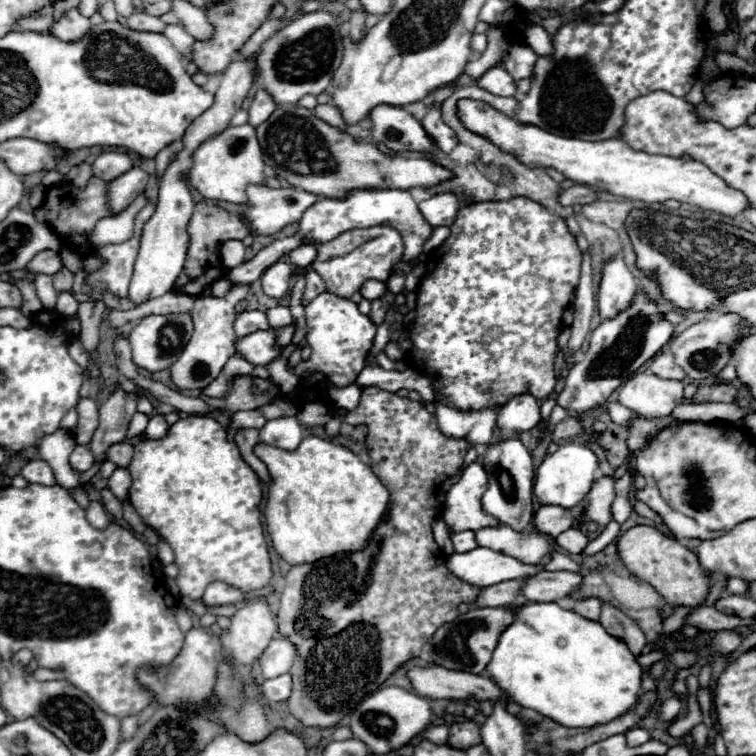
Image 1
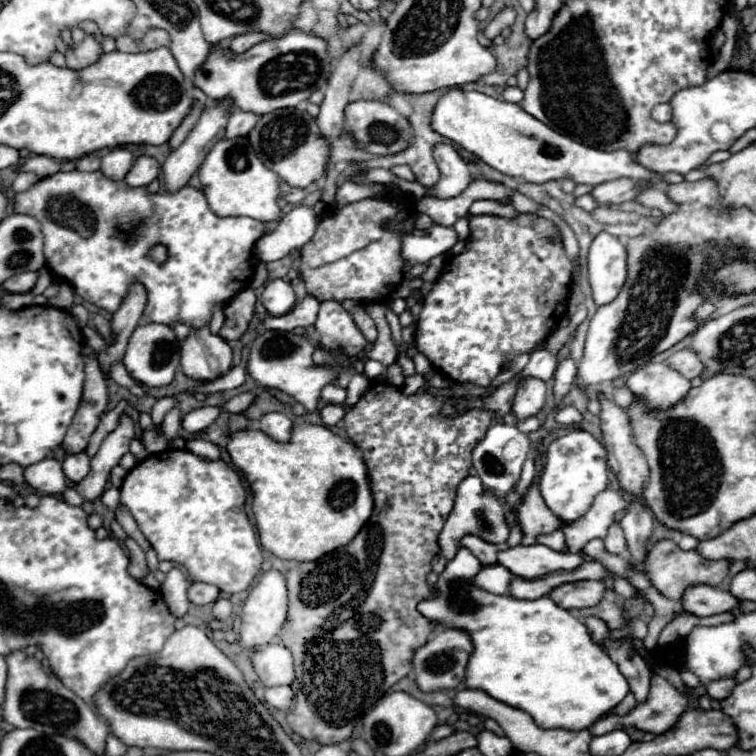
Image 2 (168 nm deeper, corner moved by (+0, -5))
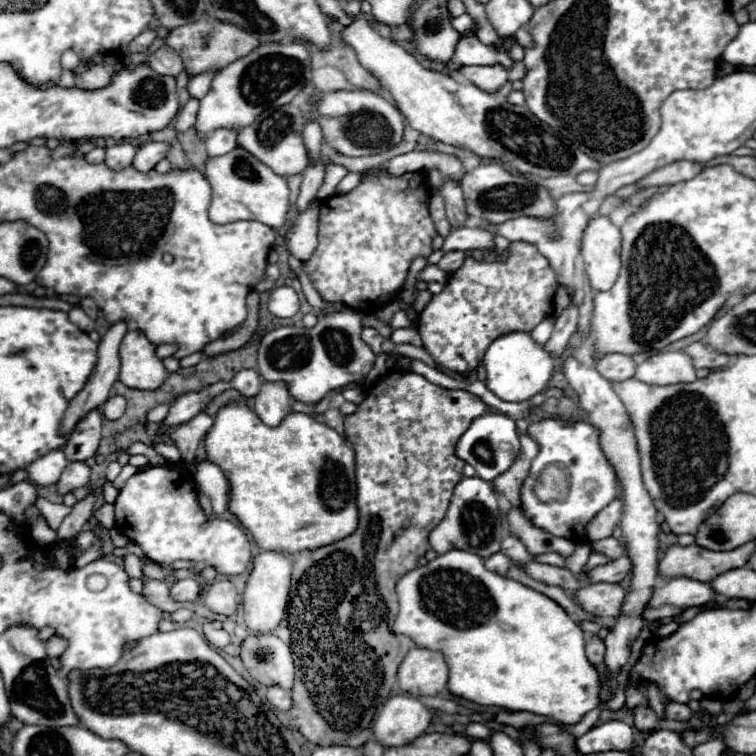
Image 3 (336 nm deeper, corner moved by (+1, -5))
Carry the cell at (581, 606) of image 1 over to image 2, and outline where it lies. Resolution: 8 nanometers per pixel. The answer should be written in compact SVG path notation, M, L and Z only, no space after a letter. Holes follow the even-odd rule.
M586 617L586 619L584 619L584 625L588 627L590 637L592 637L596 643L602 643L602 637L606 637L606 633L608 633L606 623L604 623L602 619L598 619L598 617Z

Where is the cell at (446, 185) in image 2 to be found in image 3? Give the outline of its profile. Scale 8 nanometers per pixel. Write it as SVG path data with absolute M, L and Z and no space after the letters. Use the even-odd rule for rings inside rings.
M445 177L445 185L439 189L439 193L445 199L445 209L447 209L447 221L451 223L451 229L459 229L465 225L469 219L465 211L465 201L463 201L463 191L457 181L449 181Z

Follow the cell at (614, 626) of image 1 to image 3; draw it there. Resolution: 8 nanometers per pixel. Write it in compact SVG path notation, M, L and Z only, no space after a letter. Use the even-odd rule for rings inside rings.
M639 707L635 711L635 727L643 733L649 733L649 731L655 731L659 727L659 721L657 721L657 715L653 713L653 709L649 707Z

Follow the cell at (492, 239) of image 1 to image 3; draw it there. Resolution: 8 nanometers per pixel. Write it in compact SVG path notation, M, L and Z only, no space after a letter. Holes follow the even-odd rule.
M517 241L509 245L507 261L493 261L493 263L479 263L473 257L467 257L463 267L453 273L445 291L433 295L431 303L423 309L419 333L423 339L425 351L435 359L437 365L443 365L455 373L471 373L481 365L485 349L501 335L511 331L531 331L537 323L545 317L553 315L553 295L557 291L557 279L549 261L535 249L535 245Z

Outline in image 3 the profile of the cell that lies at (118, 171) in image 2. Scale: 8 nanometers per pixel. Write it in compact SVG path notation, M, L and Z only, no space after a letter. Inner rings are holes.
M117 143L117 145L111 145L107 147L107 157L105 157L105 163L111 167L111 169L125 169L133 163L133 157L135 157L135 147L131 143Z

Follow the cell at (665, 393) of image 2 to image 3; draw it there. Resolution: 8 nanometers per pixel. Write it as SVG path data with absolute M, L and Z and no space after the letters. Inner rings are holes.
M681 349L663 351L645 359L637 365L635 377L651 385L675 385L697 379L693 359Z

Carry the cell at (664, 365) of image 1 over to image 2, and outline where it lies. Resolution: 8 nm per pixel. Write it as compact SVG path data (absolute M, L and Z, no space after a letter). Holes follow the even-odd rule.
M682 349L682 351L674 353L666 361L666 365L672 367L672 369L676 369L686 379L694 379L694 377L702 375L702 363L698 361L698 357L694 357L694 353L690 353L690 349Z

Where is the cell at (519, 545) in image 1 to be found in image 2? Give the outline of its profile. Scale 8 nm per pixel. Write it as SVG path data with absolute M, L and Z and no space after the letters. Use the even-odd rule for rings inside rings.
M540 543L516 545L498 551L498 563L524 579L534 579L558 569L576 569L584 561L582 557L582 553L558 553Z

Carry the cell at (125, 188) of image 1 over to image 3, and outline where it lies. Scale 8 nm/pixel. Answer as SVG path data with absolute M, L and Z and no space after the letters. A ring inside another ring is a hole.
M163 141L143 143L137 149L137 155L133 159L133 167L135 169L141 169L141 171L149 171L149 169L153 169L167 155L169 149L171 149L171 145L169 143L163 143Z

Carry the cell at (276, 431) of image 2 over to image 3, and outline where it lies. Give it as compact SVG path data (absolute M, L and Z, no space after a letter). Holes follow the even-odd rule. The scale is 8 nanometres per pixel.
M265 381L259 395L255 397L255 413L261 417L265 425L279 425L281 419L289 413L289 405L293 405L293 395L289 393L289 385L283 381L269 383Z

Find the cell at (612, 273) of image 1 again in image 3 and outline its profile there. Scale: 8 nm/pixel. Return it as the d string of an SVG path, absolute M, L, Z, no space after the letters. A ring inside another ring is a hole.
M597 215L593 217L581 239L581 255L585 261L585 269L595 291L611 289L613 281L617 281L617 273L621 267L621 233L619 227L611 223L609 217Z

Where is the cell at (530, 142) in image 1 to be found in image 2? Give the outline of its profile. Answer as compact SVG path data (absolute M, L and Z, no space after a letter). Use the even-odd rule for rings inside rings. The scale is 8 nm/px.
M450 89L436 105L434 113L432 113L432 129L442 133L446 139L450 139L452 143L458 143L460 147L464 147L466 151L474 153L478 159L482 159L486 165L512 175L512 177L522 177L524 181L530 183L546 183L552 179L572 179L574 183L586 183L586 185L600 185L606 181L614 181L614 179L622 179L628 177L636 183L638 193L648 191L650 187L668 187L668 183L664 181L664 177L648 167L644 167L642 163L638 163L638 153L632 151L602 151L602 149L594 149L588 145L582 145L562 133L556 133L554 129L546 127L544 123L540 123L538 119L530 117L520 105L516 103L506 103L494 97L488 97L484 93L478 91L462 91L462 89Z

